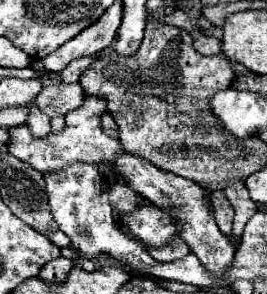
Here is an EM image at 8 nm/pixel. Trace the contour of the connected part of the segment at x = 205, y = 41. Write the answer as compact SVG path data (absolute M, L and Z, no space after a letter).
M200 34L196 36L194 40L194 48L204 54L204 56L214 56L220 52L220 40L214 38L214 36L206 36L206 34Z

